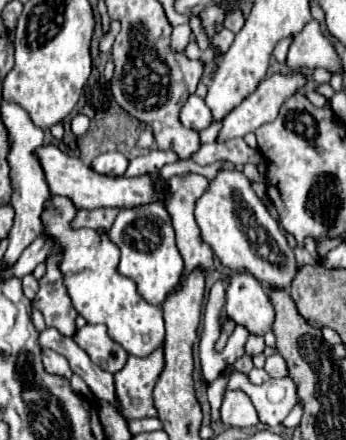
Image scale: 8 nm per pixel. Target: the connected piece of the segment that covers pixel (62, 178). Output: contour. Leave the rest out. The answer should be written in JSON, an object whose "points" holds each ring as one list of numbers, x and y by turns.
{"points":[[53,144,39,146,39,150,35,150,35,156,39,158,39,162,43,166,45,180,49,184,51,194,71,198,71,202,77,208,87,208,87,210,107,208,107,206,133,208,133,206,139,206,139,204,157,202,157,194,153,192,153,176,137,176,137,178,103,176,103,174,97,174,95,170,91,170,89,166,85,166,79,158,61,152]]}

